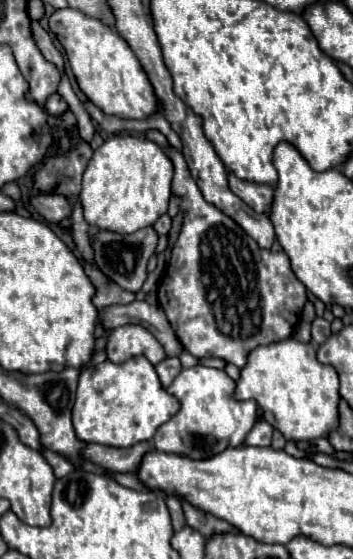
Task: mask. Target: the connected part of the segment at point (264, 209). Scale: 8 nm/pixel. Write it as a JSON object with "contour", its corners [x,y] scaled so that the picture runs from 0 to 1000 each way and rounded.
{"contour":[[[649,309],[649,335],[654,335],[654,342],[660,342],[671,352],[683,352],[722,381],[751,381],[751,385],[762,385],[768,363],[773,363],[773,335],[671,320],[660,309]]]}

